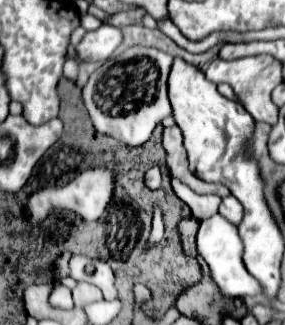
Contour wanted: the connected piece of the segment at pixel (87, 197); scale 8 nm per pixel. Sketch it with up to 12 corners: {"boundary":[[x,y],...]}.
{"boundary":[[89,168],[67,186],[29,198],[31,224],[67,208],[99,220],[117,180],[107,168]]}

